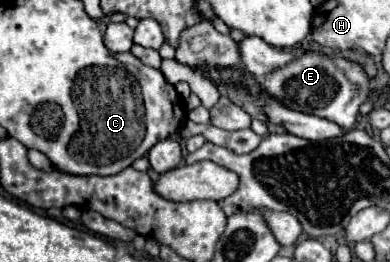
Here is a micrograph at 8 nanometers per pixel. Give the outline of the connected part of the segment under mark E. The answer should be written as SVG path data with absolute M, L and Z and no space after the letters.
M305 52L299 58L293 58L287 66L277 68L265 76L263 88L269 98L275 98L279 104L299 110L305 114L313 114L325 120L339 124L343 130L351 130L357 122L359 106L369 100L369 76L359 62L341 58L341 56L325 56L319 52Z

